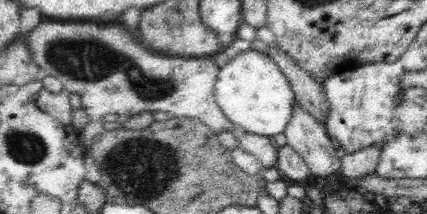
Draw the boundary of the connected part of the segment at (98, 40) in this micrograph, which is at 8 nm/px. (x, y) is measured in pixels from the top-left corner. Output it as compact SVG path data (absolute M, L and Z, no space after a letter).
M44 20L39 28L25 34L33 63L42 67L46 75L57 78L64 90L81 97L81 110L91 122L79 136L80 145L90 148L99 134L97 128L101 126L101 118L108 114L133 117L146 111L161 111L173 118L198 119L217 135L232 132L239 148L253 154L264 169L275 167L278 147L273 138L245 132L225 118L219 109L214 87L220 68L213 56L161 55L143 47L136 34L131 32L131 36L123 26L99 26L91 22Z

